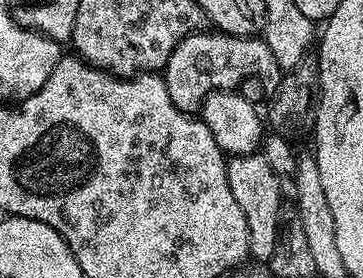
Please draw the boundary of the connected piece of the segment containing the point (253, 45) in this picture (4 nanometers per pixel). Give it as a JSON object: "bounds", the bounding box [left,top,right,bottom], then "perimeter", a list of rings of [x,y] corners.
{"bounds":[163,31,282,114],"perimeter":[[[198,31],[190,37],[184,37],[167,59],[163,70],[167,95],[171,95],[171,103],[179,107],[179,111],[196,114],[205,102],[205,97],[214,89],[236,90],[243,79],[265,73],[282,72],[275,55],[271,55],[271,47],[260,36],[233,37],[229,33]]]}

